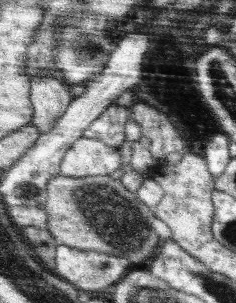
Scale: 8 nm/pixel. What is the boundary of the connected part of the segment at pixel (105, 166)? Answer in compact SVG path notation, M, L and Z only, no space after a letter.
M81 137L67 151L60 166L60 175L75 178L109 176L119 167L121 155L117 147Z

